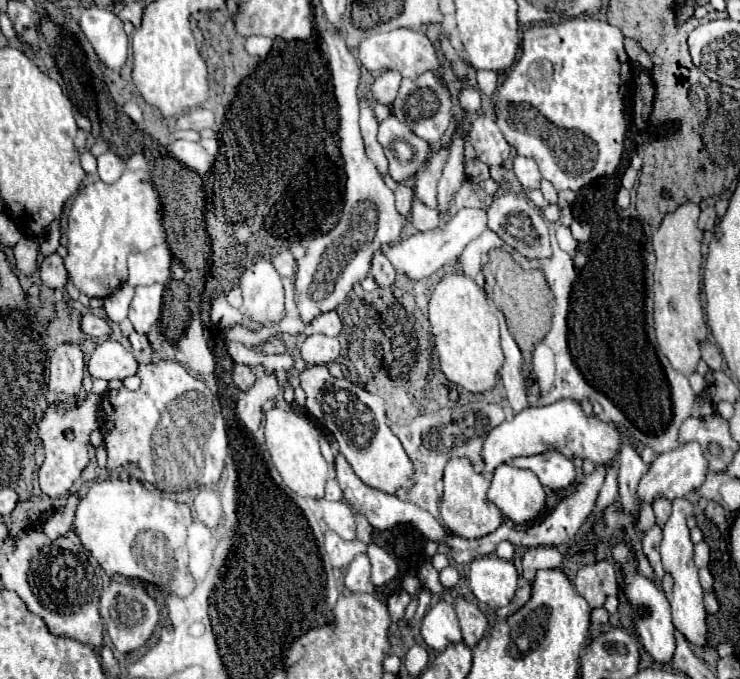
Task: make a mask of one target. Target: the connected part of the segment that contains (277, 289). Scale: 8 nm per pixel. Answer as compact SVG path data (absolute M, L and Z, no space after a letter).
M260 258L240 278L244 302L240 312L262 326L272 326L284 316L284 284L272 262Z

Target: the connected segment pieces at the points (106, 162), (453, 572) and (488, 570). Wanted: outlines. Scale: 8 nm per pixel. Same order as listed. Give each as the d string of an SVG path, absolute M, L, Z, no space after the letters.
M112 150L98 156L98 176L104 182L116 182L120 178L122 170L124 170L124 160L118 154L114 154Z
M448 566L448 568L444 568L444 570L440 572L440 582L442 582L444 588L456 586L458 580L460 580L460 576L458 576L458 570L456 570L454 566Z
M482 556L470 564L468 586L480 604L488 608L508 606L518 588L518 572L510 560Z

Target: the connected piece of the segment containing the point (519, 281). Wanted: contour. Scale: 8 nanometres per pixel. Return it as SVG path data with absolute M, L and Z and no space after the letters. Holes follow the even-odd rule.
M494 250L490 254L490 262L484 266L484 278L486 278L486 292L488 298L494 302L494 306L504 312L506 324L510 334L514 336L516 344L520 346L522 354L526 360L530 360L530 354L538 342L546 336L550 330L550 320L552 320L552 306L554 306L554 296L546 286L544 274L540 270L522 270L510 254L504 250ZM538 310L540 310L540 326L538 326Z

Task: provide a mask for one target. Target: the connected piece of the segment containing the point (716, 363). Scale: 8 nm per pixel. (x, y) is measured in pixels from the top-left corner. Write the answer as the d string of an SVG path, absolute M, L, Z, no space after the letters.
M704 342L702 344L702 360L710 366L710 370L722 370L722 354L720 354L720 348L710 344L710 342Z

